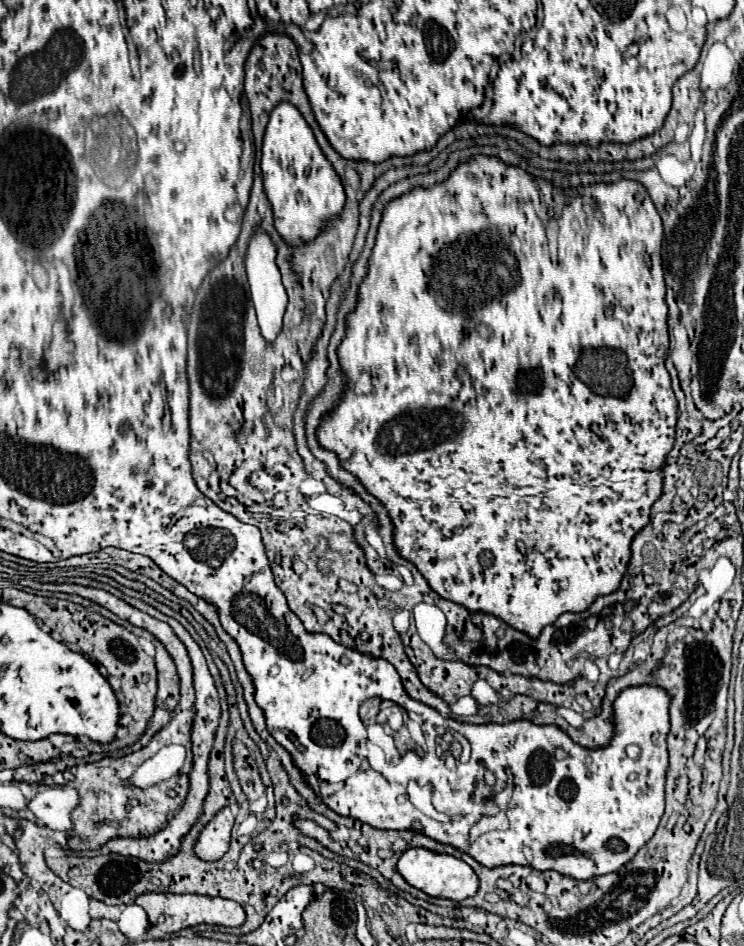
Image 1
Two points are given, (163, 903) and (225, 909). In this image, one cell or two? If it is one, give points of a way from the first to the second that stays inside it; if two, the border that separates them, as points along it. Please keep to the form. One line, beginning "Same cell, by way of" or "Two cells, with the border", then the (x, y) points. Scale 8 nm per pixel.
Same cell, by way of (194, 906)

